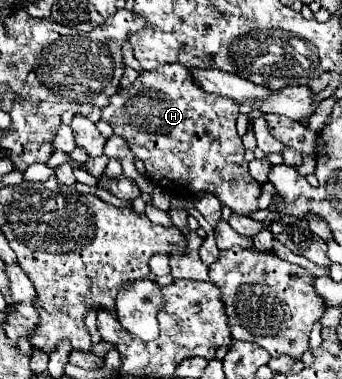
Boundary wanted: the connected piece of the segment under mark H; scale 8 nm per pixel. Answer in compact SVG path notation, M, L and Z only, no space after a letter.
M168 63L160 65L154 71L144 71L134 85L118 91L110 97L108 107L102 109L102 119L112 125L114 133L124 137L136 155L146 165L146 175L168 193L190 199L198 193L212 193L220 199L222 205L228 205L232 213L240 213L250 217L256 213L260 183L248 173L248 163L244 159L244 145L240 135L236 133L238 105L226 97L216 97L204 93L196 81L192 81L192 73L184 65Z

